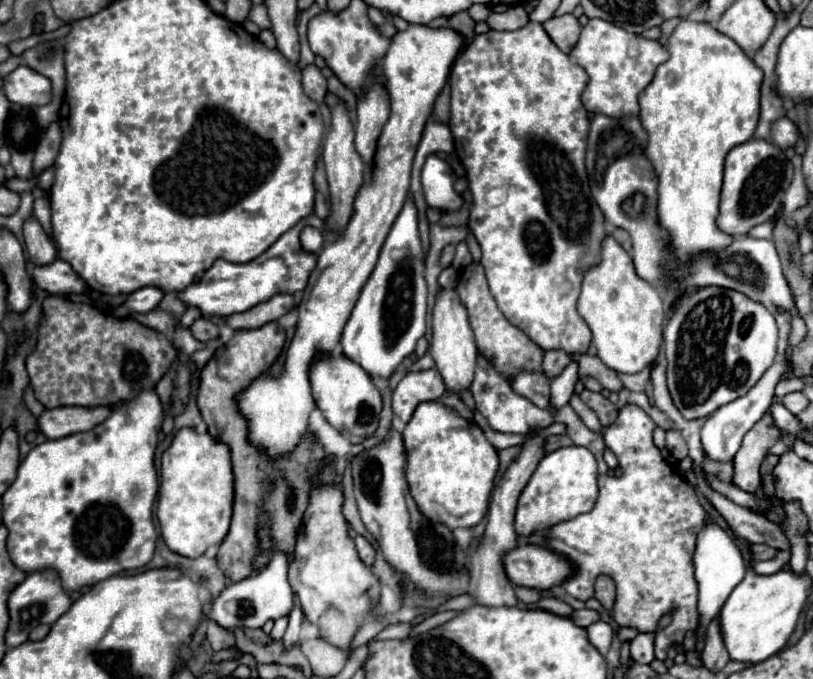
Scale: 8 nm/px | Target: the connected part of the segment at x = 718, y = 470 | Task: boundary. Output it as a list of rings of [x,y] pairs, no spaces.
[[[705,454],[702,465],[706,473],[715,476],[721,481],[732,483],[732,476],[734,474],[733,461],[726,462],[726,464],[718,464],[718,462],[712,462]]]

